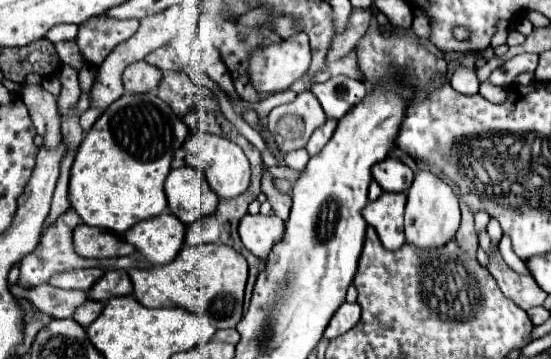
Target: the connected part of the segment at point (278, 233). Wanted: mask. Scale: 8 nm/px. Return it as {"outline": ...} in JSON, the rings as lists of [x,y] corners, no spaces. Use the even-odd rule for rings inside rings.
{"outline":[[[246,214],[240,220],[238,234],[242,244],[260,260],[266,260],[272,246],[280,242],[284,234],[284,222],[280,218],[272,216],[262,216],[262,214]]]}

